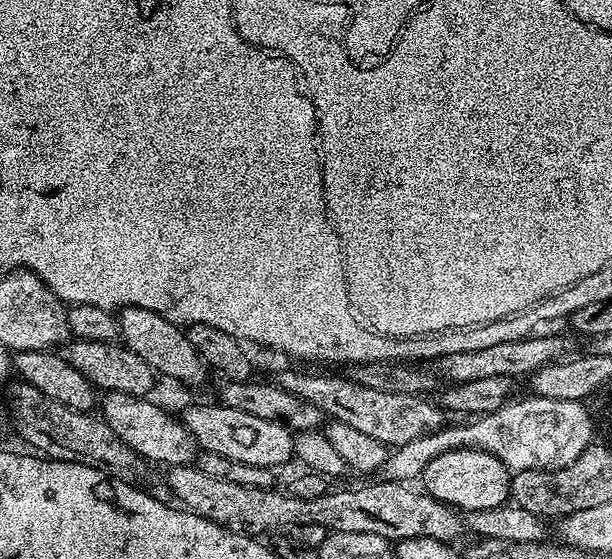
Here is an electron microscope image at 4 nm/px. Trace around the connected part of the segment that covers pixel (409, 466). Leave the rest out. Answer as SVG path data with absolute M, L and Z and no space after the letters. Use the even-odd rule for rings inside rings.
M529 395L526 398L509 401L498 410L487 412L475 417L472 423L460 426L442 426L433 432L423 435L422 438L414 438L412 442L406 442L402 446L393 449L385 459L378 471L381 481L391 483L408 484L416 481L423 475L424 468L431 460L451 449L478 448L483 452L494 454L511 471L522 469L560 469L570 458L576 458L576 452L582 448L582 444L588 438L588 418L585 414L586 406L581 401L560 402L558 399L546 399L541 396Z

